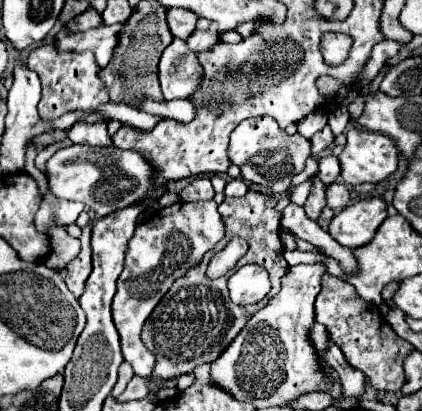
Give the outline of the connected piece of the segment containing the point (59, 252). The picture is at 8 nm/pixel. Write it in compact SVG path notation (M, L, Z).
M53 224L49 226L47 230L47 238L49 238L49 254L47 258L43 260L43 264L55 272L65 272L67 264L71 260L77 258L79 250L81 250L81 242L79 238L73 238L69 236L67 232L67 226L59 226L59 224Z

